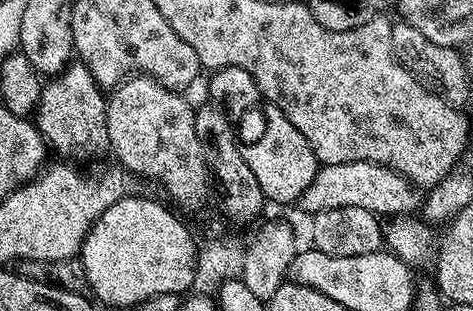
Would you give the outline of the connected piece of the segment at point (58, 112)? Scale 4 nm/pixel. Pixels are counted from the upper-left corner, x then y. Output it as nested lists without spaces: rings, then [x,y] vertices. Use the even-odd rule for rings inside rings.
[[[76,59],[45,84],[40,96],[40,106],[34,114],[34,124],[45,138],[65,137],[74,148],[80,149],[82,156],[100,157],[112,147],[106,123],[107,114],[105,90],[101,89],[94,75],[90,75],[90,67]]]

